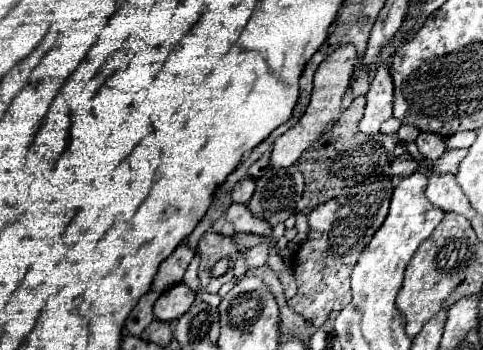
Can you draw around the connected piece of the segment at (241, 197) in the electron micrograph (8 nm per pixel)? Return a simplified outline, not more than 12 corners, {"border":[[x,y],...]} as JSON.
{"border":[[244,176],[232,190],[232,200],[250,202],[256,180]]}

